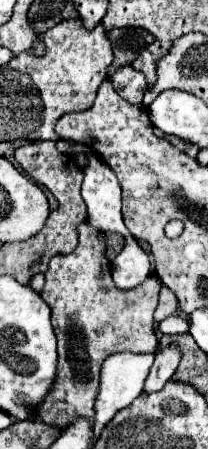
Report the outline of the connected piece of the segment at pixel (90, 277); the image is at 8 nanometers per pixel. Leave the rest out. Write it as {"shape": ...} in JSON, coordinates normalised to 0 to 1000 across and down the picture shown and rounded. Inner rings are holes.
{"shape":[[[423,494],[375,503],[375,548],[356,561],[260,570],[231,588],[221,633],[192,659],[250,690],[250,726],[279,753],[279,829],[221,891],[173,913],[173,935],[317,953],[356,927],[452,935],[452,886],[490,806],[558,784],[740,784],[760,753],[731,699],[779,641],[750,615],[635,646],[567,646],[510,579],[500,521]]]}

